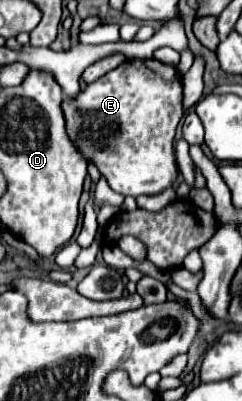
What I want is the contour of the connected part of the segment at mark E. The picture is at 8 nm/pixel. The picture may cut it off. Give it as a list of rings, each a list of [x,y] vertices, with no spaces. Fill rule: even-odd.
[[[130,59],[112,69],[108,75],[90,83],[76,101],[64,97],[66,131],[80,147],[86,159],[92,159],[98,171],[106,177],[112,191],[122,195],[158,195],[172,187],[178,179],[178,165],[174,155],[174,127],[180,121],[182,109],[182,77],[176,67],[168,67],[156,59]]]

